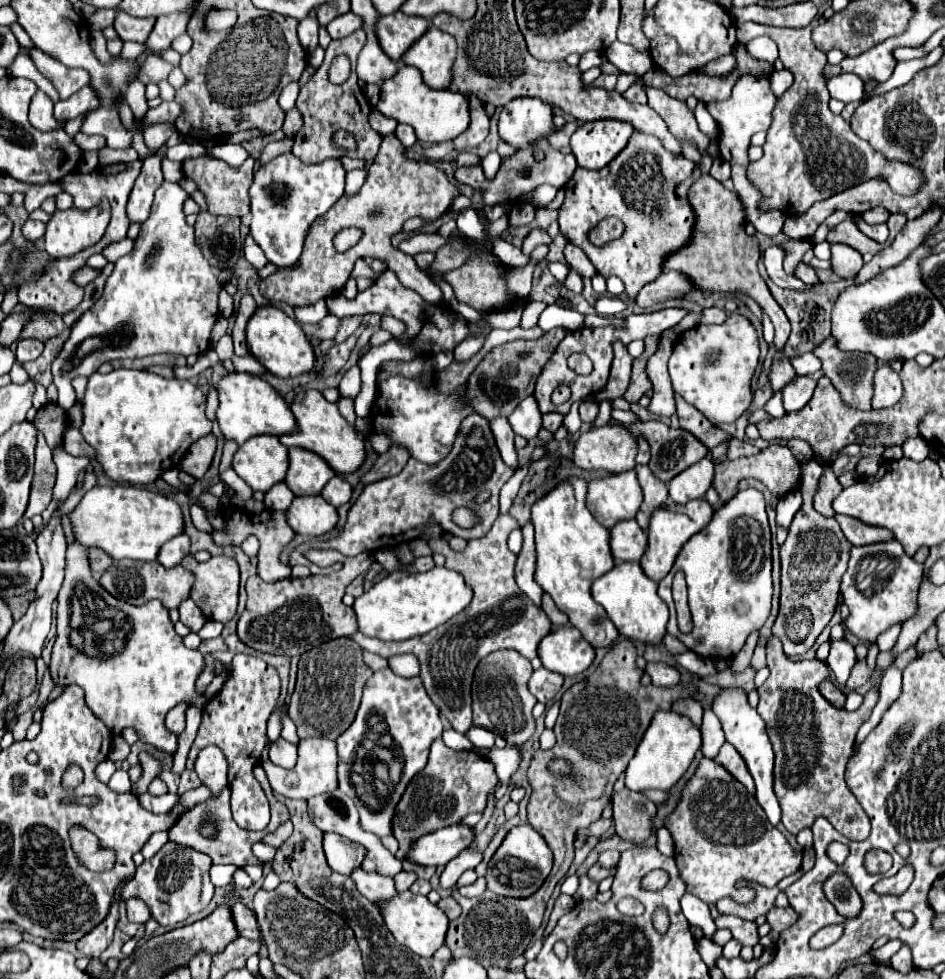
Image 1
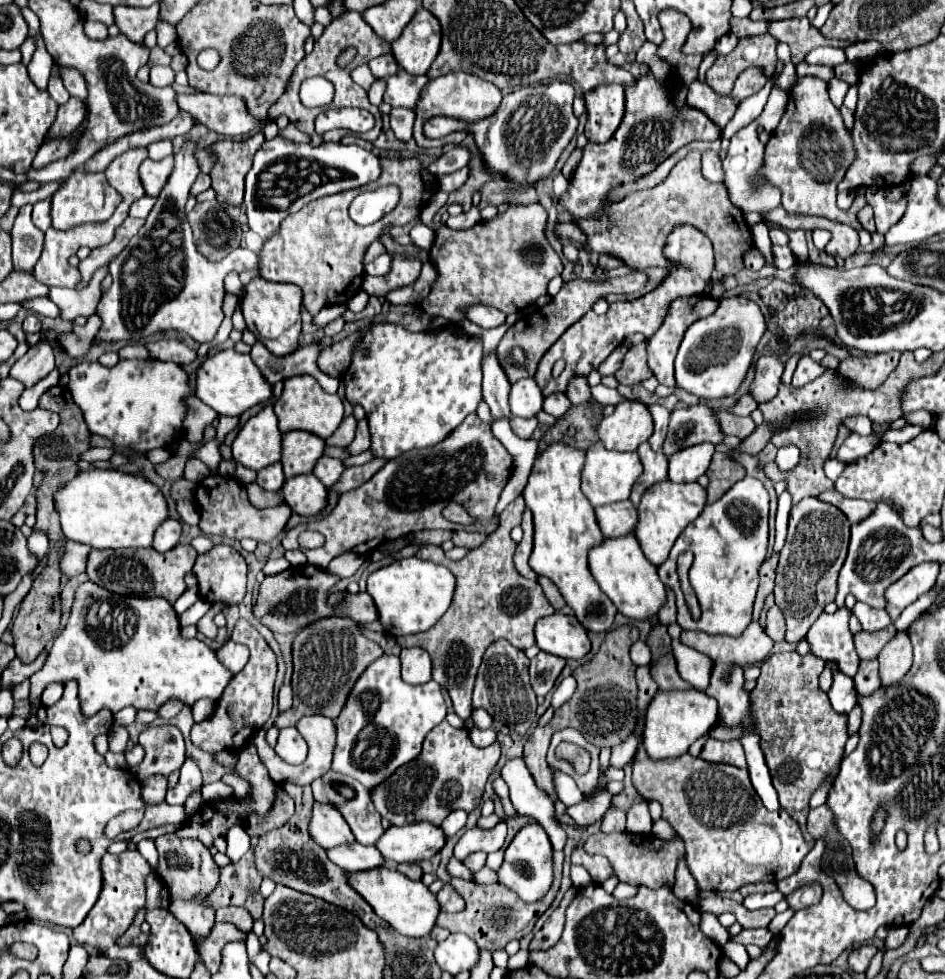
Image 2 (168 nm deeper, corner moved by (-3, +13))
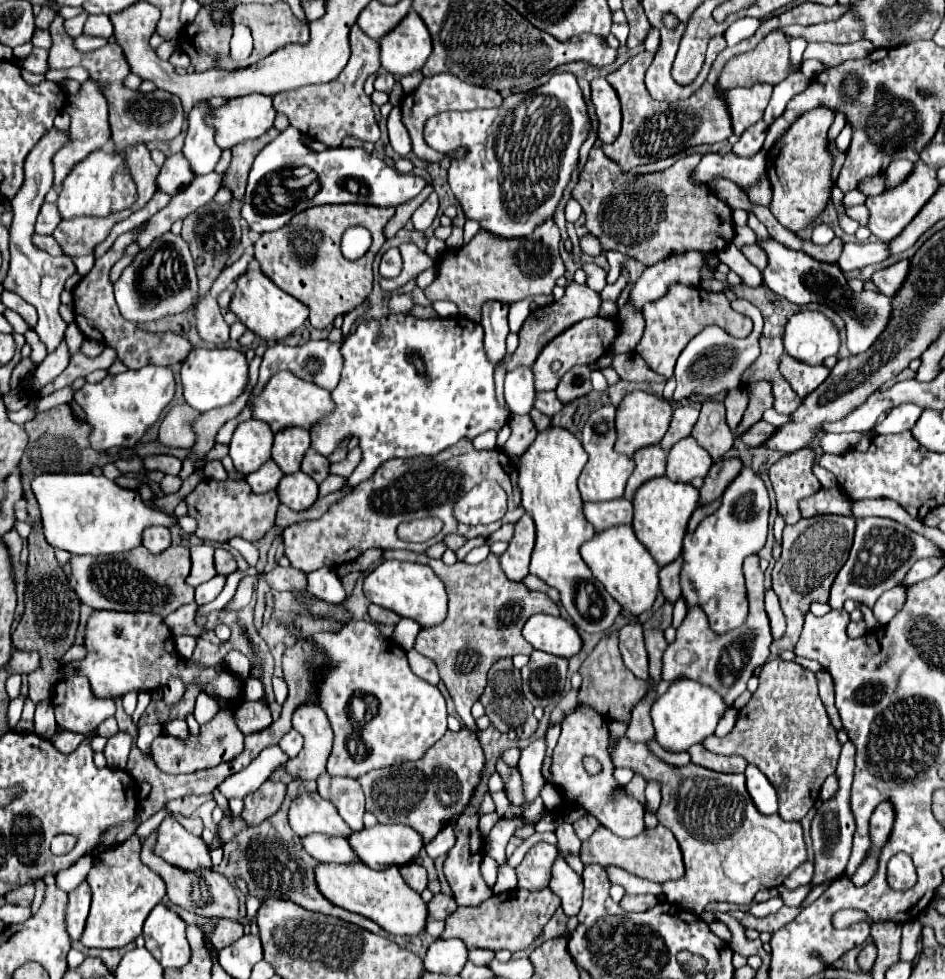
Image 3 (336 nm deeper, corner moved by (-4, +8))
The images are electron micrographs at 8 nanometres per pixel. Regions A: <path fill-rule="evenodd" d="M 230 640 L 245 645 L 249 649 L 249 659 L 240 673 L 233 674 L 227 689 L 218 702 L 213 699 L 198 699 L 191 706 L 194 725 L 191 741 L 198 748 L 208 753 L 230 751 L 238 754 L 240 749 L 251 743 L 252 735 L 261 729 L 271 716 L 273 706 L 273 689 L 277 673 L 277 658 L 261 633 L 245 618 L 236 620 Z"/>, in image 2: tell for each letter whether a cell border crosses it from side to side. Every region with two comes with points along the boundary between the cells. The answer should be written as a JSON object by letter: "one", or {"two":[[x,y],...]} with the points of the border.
{"A":{"two":[[217,702],[210,715],[200,722],[195,722]]}}

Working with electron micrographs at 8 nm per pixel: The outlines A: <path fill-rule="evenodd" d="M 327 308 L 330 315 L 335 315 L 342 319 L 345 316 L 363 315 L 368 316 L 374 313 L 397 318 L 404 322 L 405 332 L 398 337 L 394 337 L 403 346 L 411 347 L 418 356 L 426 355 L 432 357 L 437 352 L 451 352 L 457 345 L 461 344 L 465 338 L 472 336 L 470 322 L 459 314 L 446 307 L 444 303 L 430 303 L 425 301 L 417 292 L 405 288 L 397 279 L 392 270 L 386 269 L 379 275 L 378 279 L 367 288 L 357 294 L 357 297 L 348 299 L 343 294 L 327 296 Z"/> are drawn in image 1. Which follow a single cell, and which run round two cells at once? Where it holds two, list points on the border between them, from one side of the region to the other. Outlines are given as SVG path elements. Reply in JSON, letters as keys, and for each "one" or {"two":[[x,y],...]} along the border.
{"A":"one"}

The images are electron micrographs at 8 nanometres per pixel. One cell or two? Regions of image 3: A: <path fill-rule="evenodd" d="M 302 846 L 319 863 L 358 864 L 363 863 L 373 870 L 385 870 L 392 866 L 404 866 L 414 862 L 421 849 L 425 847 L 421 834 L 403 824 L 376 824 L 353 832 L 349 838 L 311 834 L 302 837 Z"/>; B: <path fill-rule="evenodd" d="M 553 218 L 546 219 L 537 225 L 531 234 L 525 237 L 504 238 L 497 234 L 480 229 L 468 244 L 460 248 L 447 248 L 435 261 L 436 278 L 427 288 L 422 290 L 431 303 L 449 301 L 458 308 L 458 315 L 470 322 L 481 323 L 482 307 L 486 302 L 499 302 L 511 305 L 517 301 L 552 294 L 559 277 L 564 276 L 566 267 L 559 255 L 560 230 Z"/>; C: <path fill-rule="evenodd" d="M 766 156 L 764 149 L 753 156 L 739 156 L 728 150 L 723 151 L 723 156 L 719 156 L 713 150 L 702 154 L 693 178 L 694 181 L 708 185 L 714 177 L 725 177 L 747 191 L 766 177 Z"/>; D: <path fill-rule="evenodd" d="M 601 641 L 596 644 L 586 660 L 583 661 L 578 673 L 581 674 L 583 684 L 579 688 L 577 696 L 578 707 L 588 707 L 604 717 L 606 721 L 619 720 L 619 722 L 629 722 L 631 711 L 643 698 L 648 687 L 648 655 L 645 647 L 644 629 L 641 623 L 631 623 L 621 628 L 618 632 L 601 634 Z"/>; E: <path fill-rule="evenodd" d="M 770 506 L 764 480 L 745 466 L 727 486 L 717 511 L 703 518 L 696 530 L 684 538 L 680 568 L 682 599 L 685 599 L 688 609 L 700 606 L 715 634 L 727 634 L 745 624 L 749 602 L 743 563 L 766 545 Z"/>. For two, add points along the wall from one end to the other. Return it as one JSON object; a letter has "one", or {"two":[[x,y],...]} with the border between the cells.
{"A":{"two":[[348,838],[349,845],[361,862]]},"B":"one","C":"one","D":{"two":[[618,632],[617,646],[622,661],[638,677],[647,681]]},"E":"one"}

